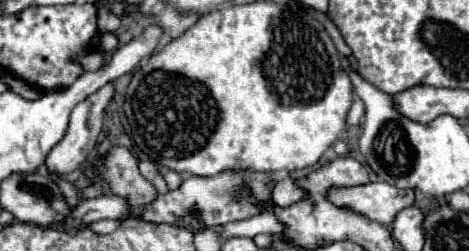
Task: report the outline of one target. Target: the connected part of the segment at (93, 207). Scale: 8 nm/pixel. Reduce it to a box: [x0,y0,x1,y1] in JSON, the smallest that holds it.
[67,194,131,228]

